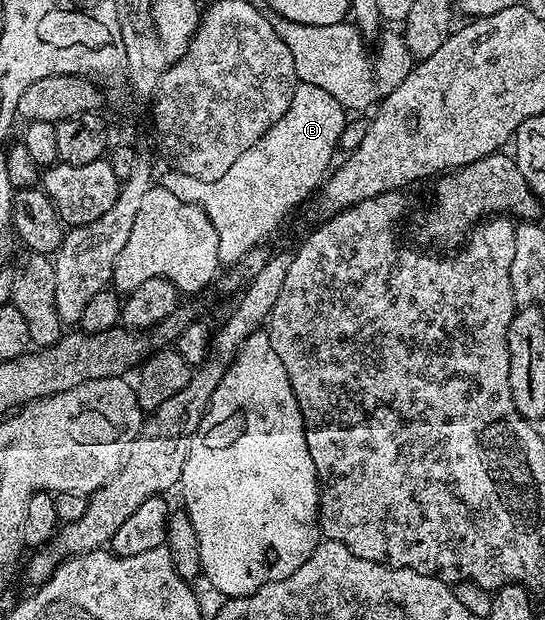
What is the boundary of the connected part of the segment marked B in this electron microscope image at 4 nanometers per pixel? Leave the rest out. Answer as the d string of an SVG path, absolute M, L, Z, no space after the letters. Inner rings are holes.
M296 84L293 103L289 103L289 111L285 111L285 115L281 115L281 119L277 119L277 123L269 127L266 135L253 148L245 151L245 155L241 155L241 159L237 159L237 163L233 163L233 167L229 167L229 171L225 171L221 179L205 183L184 173L168 171L161 181L162 188L173 191L177 199L191 201L206 211L213 227L219 232L220 262L224 266L238 266L250 249L264 244L263 240L282 223L286 213L293 212L303 200L306 202L323 184L333 165L331 159L340 148L342 129L346 127L348 120L348 110L328 92L319 87Z

